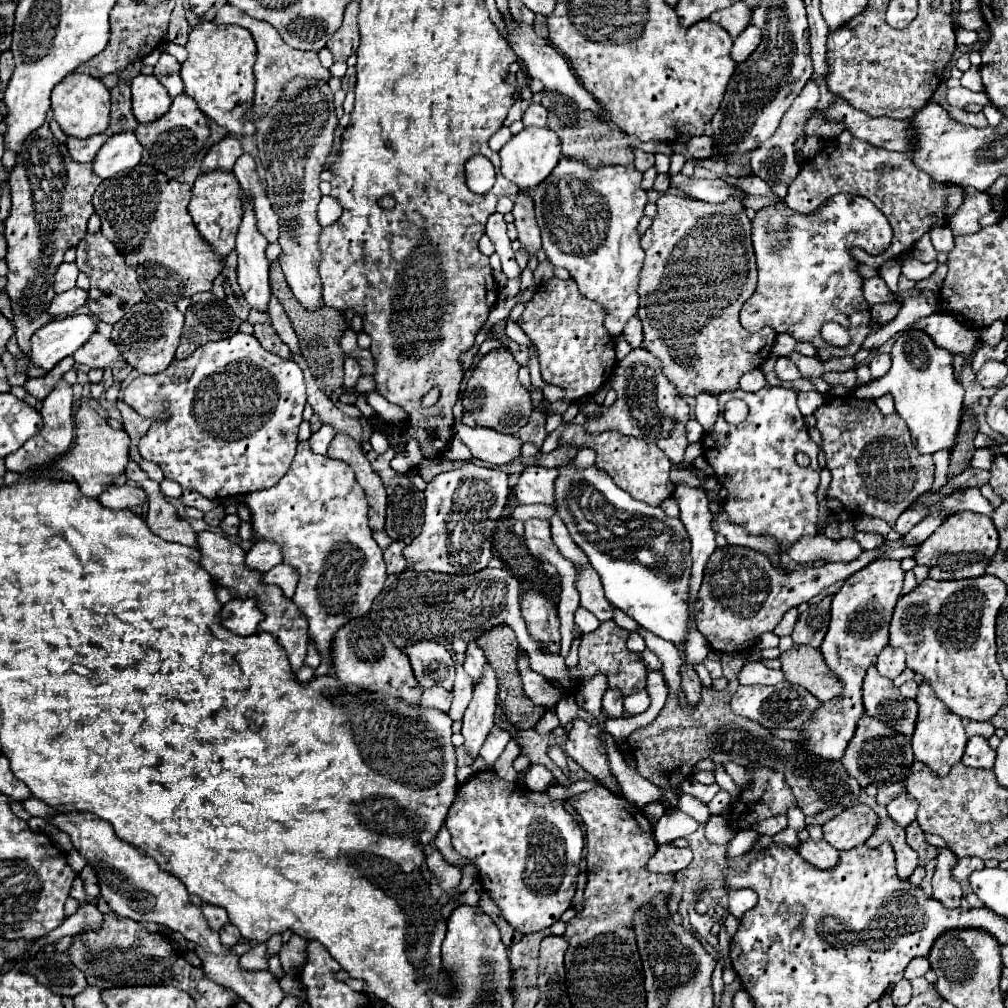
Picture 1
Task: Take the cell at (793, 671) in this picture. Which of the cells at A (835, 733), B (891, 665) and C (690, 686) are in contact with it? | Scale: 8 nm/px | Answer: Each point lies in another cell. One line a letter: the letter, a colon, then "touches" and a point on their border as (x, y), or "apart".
A: touches (831, 675)
B: apart
C: apart

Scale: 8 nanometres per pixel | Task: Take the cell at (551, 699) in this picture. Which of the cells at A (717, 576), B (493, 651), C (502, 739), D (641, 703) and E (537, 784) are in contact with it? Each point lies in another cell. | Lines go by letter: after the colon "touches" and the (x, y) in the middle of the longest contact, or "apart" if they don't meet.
A: apart
B: touches (531, 699)
C: apart
D: apart
E: apart

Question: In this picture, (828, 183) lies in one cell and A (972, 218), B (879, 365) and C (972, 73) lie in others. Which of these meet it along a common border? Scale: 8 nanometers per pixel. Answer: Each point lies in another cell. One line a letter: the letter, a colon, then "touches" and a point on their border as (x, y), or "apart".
A: touches (958, 207)
B: apart
C: apart

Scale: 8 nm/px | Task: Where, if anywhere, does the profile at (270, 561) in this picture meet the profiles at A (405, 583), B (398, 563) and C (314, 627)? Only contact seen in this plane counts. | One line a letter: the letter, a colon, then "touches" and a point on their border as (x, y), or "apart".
A: apart
B: apart
C: touches (274, 544)

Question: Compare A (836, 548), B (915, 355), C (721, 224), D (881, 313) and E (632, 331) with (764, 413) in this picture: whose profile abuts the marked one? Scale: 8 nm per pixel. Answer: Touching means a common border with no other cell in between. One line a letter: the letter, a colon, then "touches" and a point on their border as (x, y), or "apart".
A: touches (800, 540)
B: apart
C: touches (729, 391)
D: apart
E: apart

